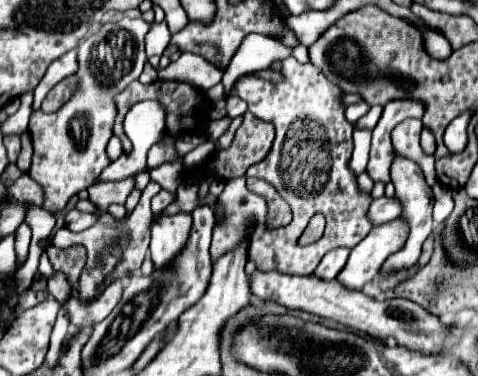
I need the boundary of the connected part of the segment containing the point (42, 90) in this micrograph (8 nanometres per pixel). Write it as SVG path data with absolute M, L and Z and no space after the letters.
M68 51L62 57L58 57L46 71L46 75L42 77L42 81L38 83L38 87L34 89L34 111L40 109L40 103L44 101L44 97L48 95L48 91L60 83L64 77L76 73L78 67L78 59L76 59L76 51Z

